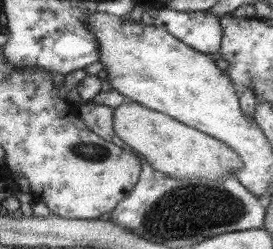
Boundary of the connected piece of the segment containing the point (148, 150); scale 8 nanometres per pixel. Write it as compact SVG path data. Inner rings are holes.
M126 100L123 104L114 109L114 132L133 151L141 153L151 167L157 168L165 175L170 175L175 179L203 178L206 182L220 179L228 173L235 174L239 167L244 165L243 159L233 148L227 146L223 141L215 139L214 136L207 135L206 132L199 131L198 128L191 127L181 120L173 119L170 115L155 111L153 108L145 107L141 103Z

